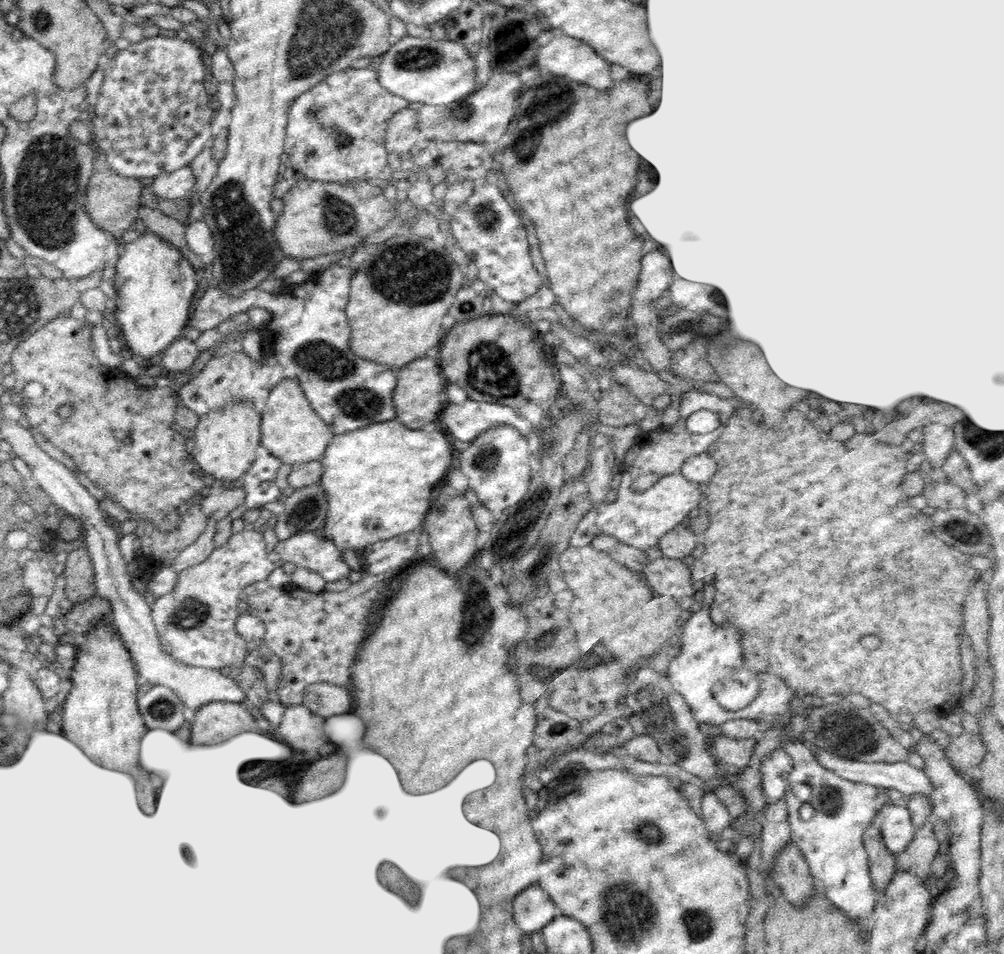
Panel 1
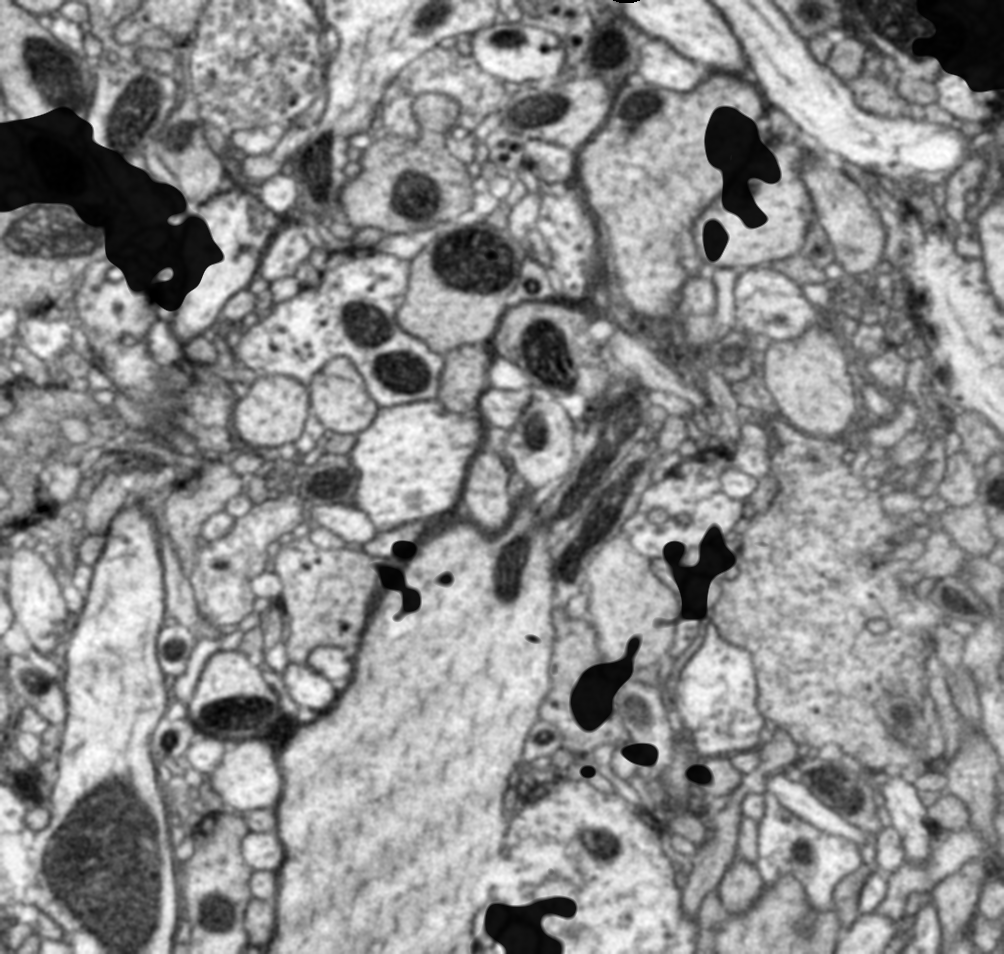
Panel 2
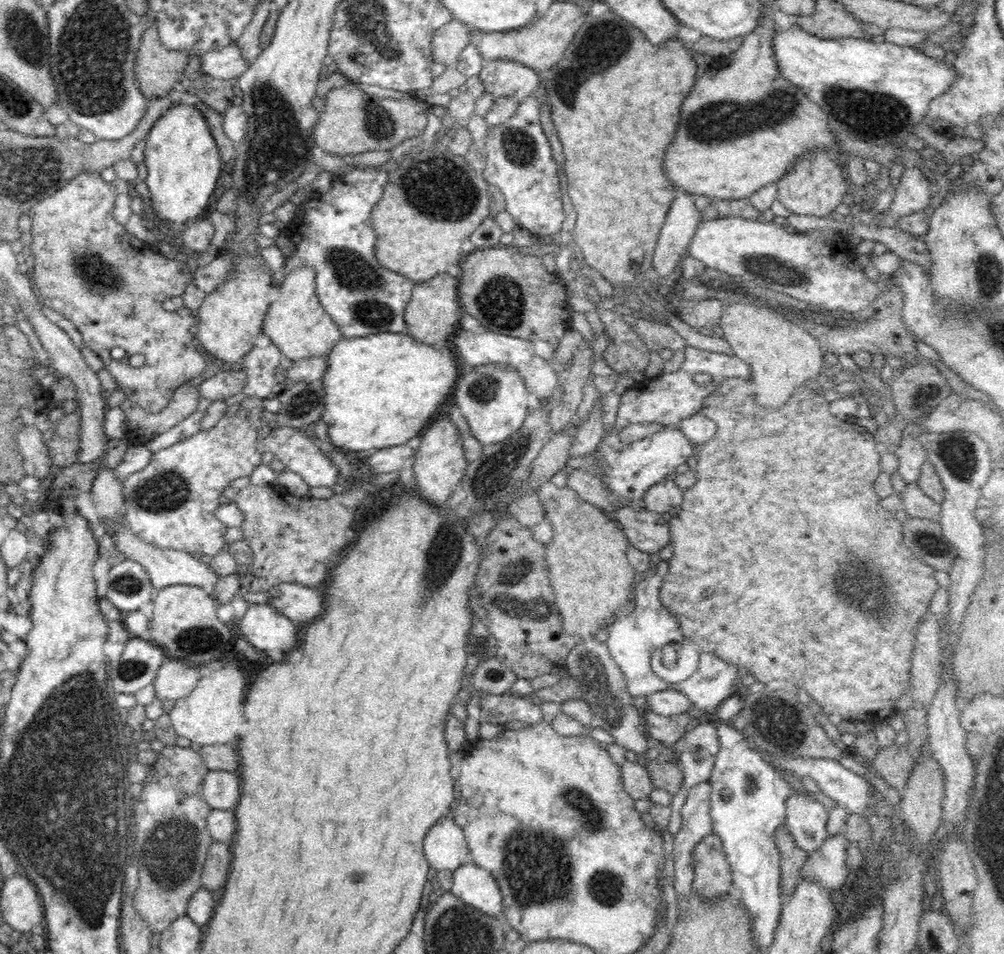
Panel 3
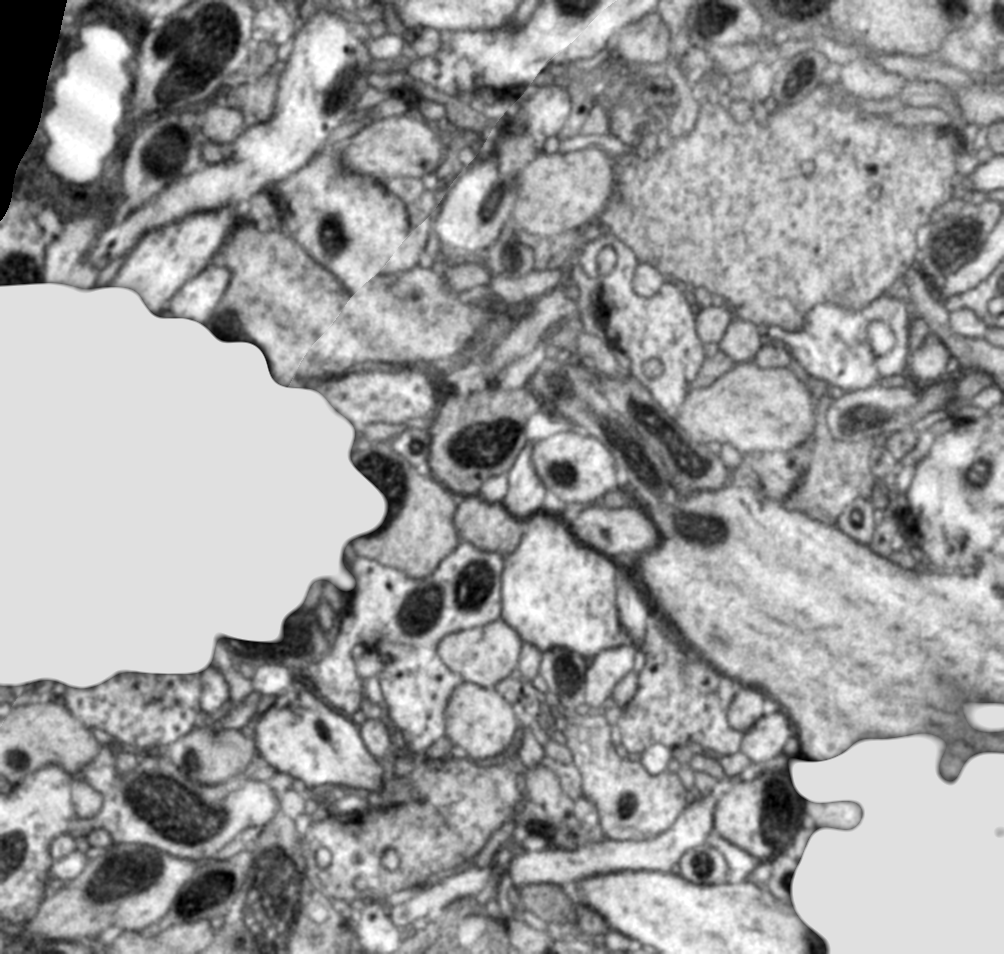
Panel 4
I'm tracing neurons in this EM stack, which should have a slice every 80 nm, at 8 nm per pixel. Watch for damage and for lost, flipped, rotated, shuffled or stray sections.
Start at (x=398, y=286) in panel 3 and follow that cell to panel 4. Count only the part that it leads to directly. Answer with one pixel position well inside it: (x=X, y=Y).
(x=404, y=618)

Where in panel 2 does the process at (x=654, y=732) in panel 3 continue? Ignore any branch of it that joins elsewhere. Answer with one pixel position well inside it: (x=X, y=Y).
(x=718, y=777)

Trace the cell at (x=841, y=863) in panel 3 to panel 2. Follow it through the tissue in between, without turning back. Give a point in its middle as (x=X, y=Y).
(x=950, y=850)

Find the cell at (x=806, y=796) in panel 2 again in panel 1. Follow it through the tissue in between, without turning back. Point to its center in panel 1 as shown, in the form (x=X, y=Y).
(x=901, y=776)

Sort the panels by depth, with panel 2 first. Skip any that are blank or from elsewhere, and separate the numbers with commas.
2, 4, 1, 3

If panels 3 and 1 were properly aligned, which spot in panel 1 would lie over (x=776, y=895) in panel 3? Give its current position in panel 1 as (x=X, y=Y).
(x=870, y=905)

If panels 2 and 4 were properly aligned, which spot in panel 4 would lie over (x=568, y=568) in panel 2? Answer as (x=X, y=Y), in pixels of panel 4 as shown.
(x=693, y=464)

